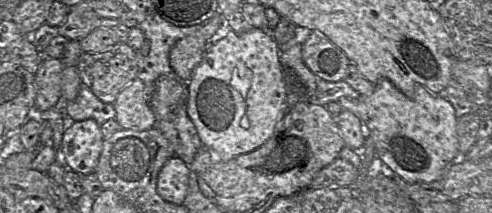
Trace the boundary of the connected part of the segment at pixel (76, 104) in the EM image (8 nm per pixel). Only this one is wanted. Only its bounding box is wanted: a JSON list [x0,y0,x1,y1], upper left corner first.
[64,85,116,125]

